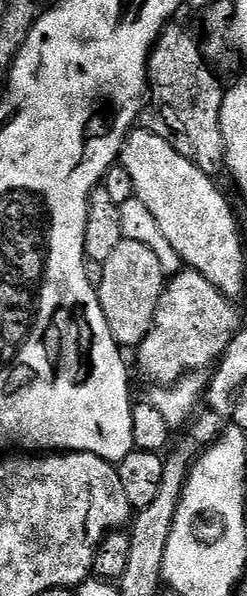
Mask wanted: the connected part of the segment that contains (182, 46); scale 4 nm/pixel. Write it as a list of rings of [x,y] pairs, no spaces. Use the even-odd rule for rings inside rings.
[[[170,24],[161,31],[159,37],[157,37],[157,42],[153,46],[152,50],[149,51],[149,68],[147,71],[147,118],[149,114],[149,122],[147,122],[147,129],[151,133],[155,133],[157,136],[161,136],[168,144],[171,144],[172,148],[175,148],[175,152],[179,152],[179,155],[186,157],[191,164],[195,164],[198,168],[202,169],[203,172],[210,174],[212,176],[219,175],[222,173],[225,164],[225,149],[223,148],[223,134],[219,132],[219,108],[221,107],[221,96],[223,93],[222,83],[217,83],[217,78],[212,74],[211,71],[205,67],[205,60],[201,56],[202,47],[199,45],[197,47],[197,42],[184,30],[183,27],[177,26],[178,24]]]

